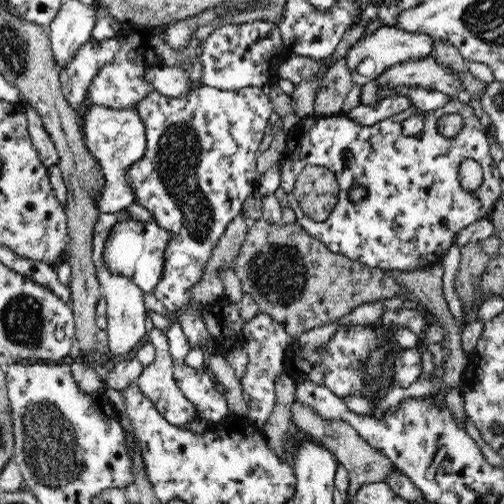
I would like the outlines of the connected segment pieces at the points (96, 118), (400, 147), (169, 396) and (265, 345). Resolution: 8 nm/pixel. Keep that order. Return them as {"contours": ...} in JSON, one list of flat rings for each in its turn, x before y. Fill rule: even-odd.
{"contours":[[[89,103,86,112,82,116,82,135,84,136,84,146,99,166,104,182,99,191,93,196,94,208,98,214,116,213,133,202,133,194,127,180,125,180,125,170,133,162,136,162,146,150,145,125,142,123,139,113,132,109,117,109,108,106,100,106]],[[456,96,450,97,440,108,428,111,424,115,426,127,420,136,403,136,404,120,416,112,417,106,410,105,404,112,390,116,391,118,373,126,358,124,350,115,342,113,328,116,313,114,300,119,288,133,283,158,280,160,280,186,287,194,289,207,295,212,295,222,323,242,332,252,378,270,415,272,427,270,432,265,441,263,450,246,455,244,456,233,476,220,488,217,492,212,495,202,501,198,502,175,498,170,498,163,490,155,492,140,468,103,462,103],[451,112,462,113,466,127,456,139,446,140,438,135,436,124,440,116],[466,159,475,160,482,167,482,182,474,190,466,189,460,183,458,170],[306,165,325,166,336,175,339,201,325,222,310,220,293,195,297,176],[356,186,361,186,365,190,365,195,357,201,352,201,350,190],[443,218,447,218,447,225,442,224]],[[154,327,149,332,149,339,155,347,155,361,144,366,141,375,137,379,139,391,154,405,154,408,170,423,179,427,184,426,185,422,198,418,195,413,194,405,186,400,180,387,177,385,173,375,173,358,169,351,169,342,164,329]],[[259,311,253,319,245,323,239,343,246,347,248,355,250,355,250,364,248,364,246,376,240,382,242,388,248,392,249,418,256,423,258,428,261,428,268,422,269,416,276,408,274,379,287,369,284,355,289,345,294,343,294,338,272,316]]]}

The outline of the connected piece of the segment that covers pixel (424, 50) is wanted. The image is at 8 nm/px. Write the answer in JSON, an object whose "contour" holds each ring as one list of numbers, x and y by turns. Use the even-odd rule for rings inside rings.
{"contour":[[384,25,380,26,378,30,361,37,354,44,350,44,350,48,348,48,346,56,344,56,344,61,346,61,348,69,352,72,354,84,363,85,369,79,376,79,380,74,384,74,384,72,391,70,394,66,430,56,432,43,434,43,434,39,426,34,415,34,394,26],[364,58,368,58,368,64,372,64,372,68,374,68,371,76,363,76,356,68]]}

